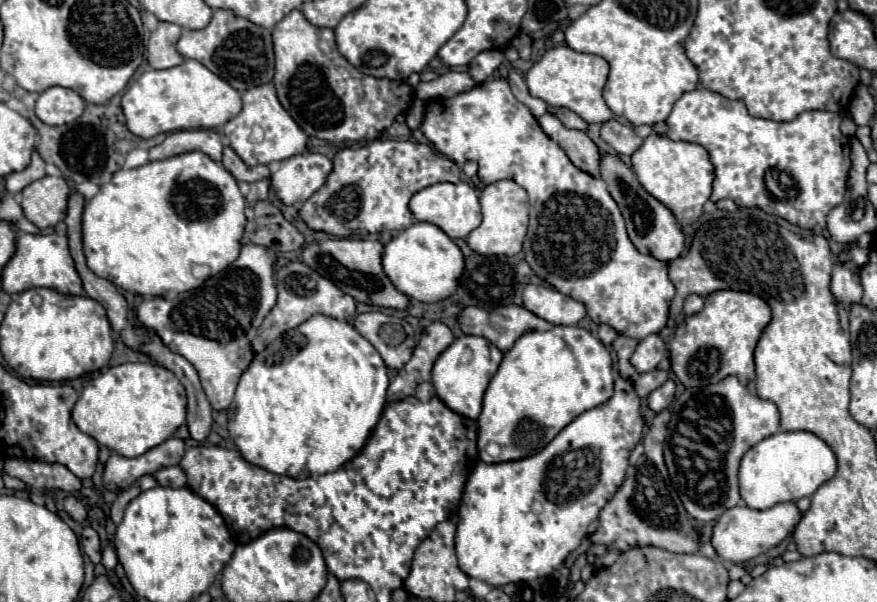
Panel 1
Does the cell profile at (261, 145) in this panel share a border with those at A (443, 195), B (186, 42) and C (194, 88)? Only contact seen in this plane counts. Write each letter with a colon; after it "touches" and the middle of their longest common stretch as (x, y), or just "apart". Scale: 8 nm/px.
A: apart
B: touches (255, 85)
C: touches (237, 113)

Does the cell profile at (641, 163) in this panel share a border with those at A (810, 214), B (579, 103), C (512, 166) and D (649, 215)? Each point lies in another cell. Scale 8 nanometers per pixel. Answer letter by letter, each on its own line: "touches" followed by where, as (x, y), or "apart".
A: touches (707, 154)
B: apart
C: apart
D: touches (652, 195)

